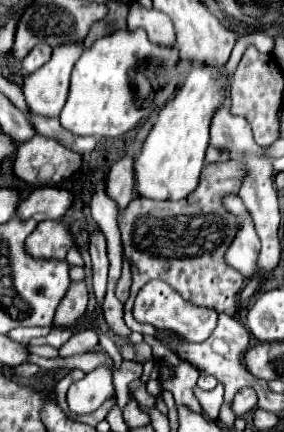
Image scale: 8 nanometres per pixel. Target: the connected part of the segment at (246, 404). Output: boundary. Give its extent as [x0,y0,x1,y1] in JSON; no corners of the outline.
[233,387,257,415]

